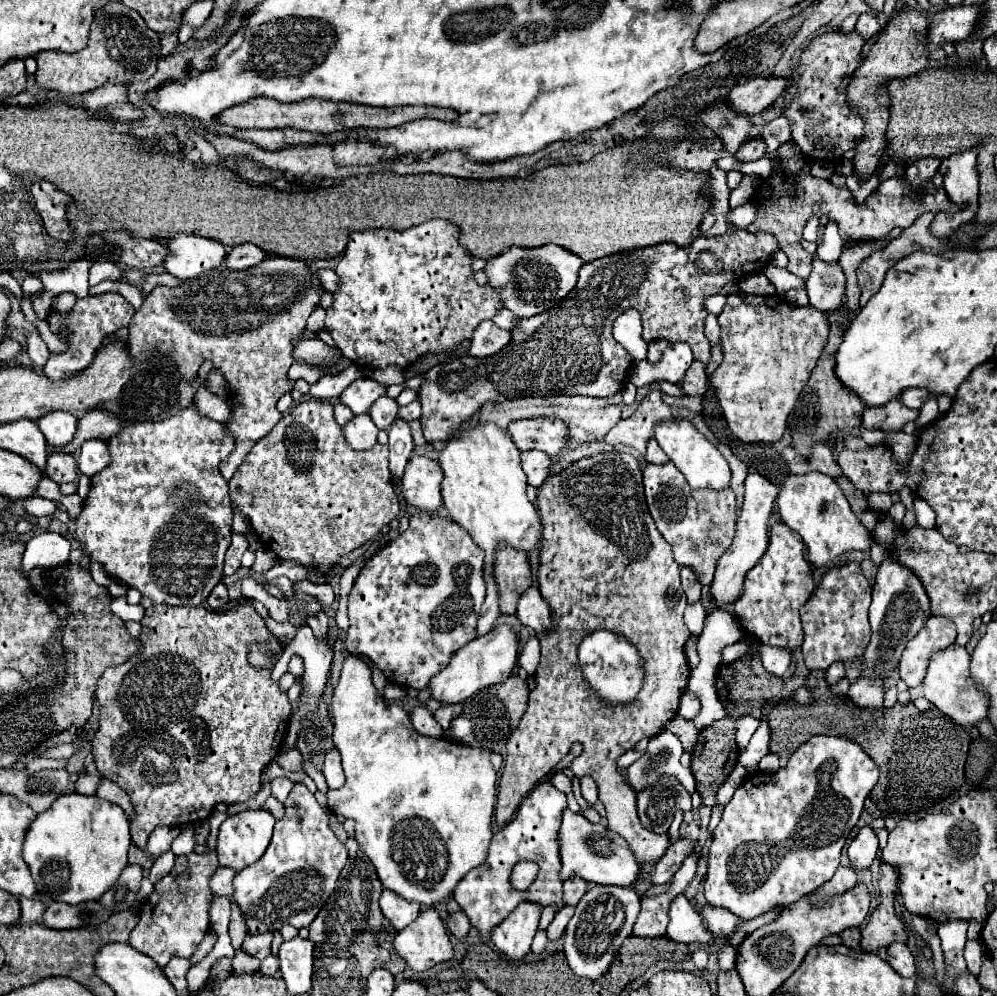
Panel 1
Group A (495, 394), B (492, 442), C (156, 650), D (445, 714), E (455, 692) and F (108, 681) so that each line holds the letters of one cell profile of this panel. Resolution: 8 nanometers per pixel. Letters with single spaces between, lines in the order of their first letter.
A
B
C F
D
E

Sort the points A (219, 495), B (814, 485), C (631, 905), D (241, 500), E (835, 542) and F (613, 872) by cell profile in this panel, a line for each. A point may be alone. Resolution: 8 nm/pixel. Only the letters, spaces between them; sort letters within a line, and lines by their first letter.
A
B E
C
D
F

